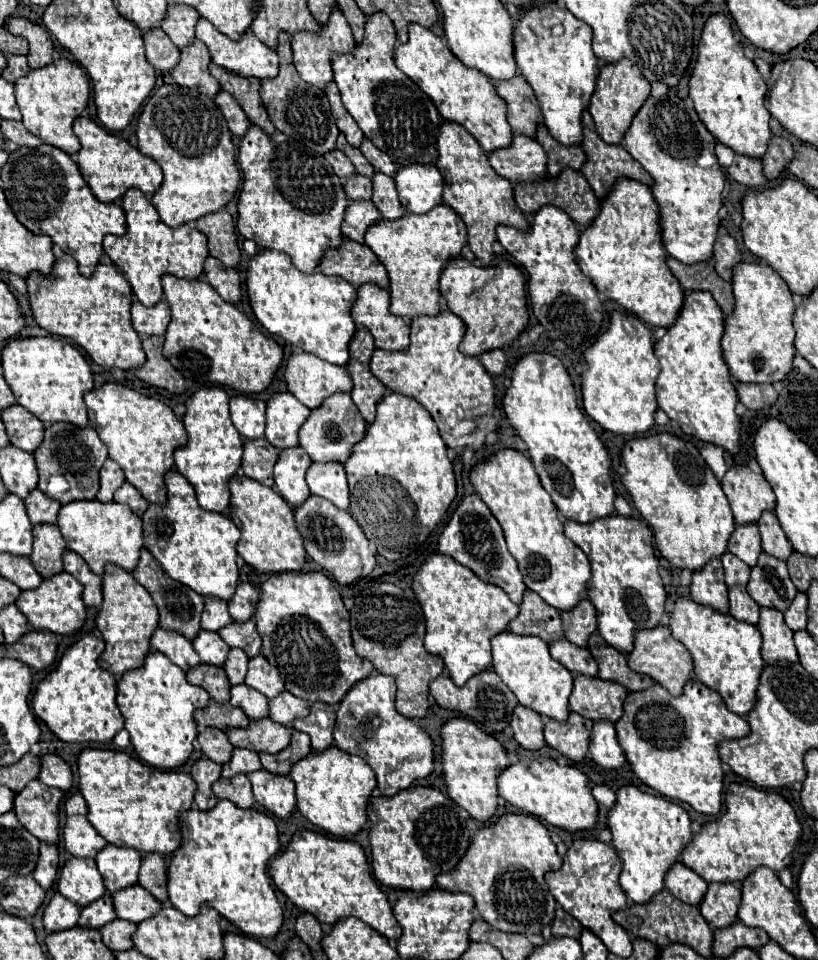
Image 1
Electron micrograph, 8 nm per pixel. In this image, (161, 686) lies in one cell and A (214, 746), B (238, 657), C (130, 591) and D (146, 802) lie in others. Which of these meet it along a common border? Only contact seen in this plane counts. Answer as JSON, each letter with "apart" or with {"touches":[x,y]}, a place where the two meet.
{"A":{"touches":[196,736]},"B":"apart","C":{"touches":[136,668]},"D":{"touches":[154,767]}}

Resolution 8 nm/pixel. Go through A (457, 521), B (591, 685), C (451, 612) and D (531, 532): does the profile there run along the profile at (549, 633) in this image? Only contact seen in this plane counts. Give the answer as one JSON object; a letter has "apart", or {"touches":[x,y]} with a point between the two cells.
{"A":{"touches":[523,597]},"B":"apart","C":{"touches":[514,618]},"D":{"touches":[543,600]}}

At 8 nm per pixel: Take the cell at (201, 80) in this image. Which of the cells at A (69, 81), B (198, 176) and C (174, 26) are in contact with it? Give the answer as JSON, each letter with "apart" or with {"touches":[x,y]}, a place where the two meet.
{"A":"apart","B":{"touches":[192,89]},"C":{"touches":[189,45]}}

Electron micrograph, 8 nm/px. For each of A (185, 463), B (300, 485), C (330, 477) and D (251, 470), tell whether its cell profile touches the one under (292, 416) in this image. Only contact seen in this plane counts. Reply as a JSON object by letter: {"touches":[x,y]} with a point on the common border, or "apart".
{"A":"apart","B":{"touches":[290,447]},"C":"apart","D":{"touches":[270,443]}}

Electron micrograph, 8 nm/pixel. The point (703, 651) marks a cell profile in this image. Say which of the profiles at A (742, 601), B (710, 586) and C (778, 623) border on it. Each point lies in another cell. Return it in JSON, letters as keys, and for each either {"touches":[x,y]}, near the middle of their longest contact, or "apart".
{"A":{"touches":[740,620]},"B":{"touches":[707,606]},"C":{"touches":[761,645]}}

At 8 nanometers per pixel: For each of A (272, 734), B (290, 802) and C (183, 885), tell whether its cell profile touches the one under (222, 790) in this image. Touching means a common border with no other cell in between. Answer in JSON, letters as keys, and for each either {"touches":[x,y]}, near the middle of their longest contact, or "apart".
{"A":"apart","B":{"touches":[251,789]},"C":{"touches":[236,804]}}

